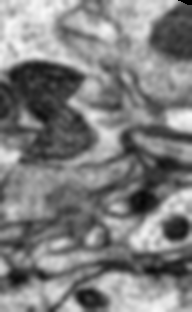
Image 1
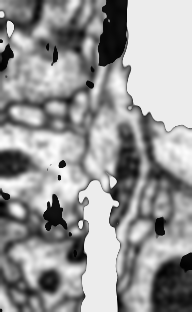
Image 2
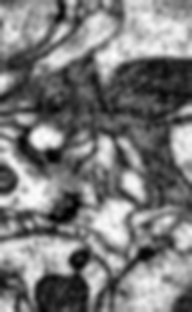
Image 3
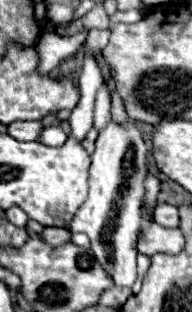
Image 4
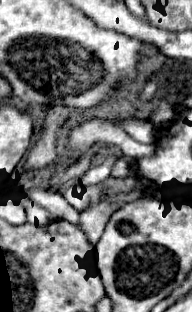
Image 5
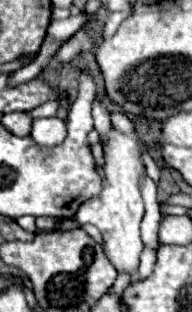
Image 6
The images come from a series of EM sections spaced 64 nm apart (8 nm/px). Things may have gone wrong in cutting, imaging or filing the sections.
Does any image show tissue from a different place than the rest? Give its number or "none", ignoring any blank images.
none

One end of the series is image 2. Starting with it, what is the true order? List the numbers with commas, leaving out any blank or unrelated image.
2, 4, 6, 3, 5, 1

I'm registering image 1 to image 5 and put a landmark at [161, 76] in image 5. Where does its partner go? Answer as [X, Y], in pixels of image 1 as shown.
[142, 147]

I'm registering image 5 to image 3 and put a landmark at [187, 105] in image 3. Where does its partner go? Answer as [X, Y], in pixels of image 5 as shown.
[20, 85]

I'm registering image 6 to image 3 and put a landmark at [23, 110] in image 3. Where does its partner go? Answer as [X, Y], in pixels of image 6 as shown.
[25, 105]

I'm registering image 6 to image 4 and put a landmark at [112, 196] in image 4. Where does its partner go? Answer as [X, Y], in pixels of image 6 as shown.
[125, 194]

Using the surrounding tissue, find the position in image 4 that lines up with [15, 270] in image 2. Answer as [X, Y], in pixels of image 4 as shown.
[15, 282]

